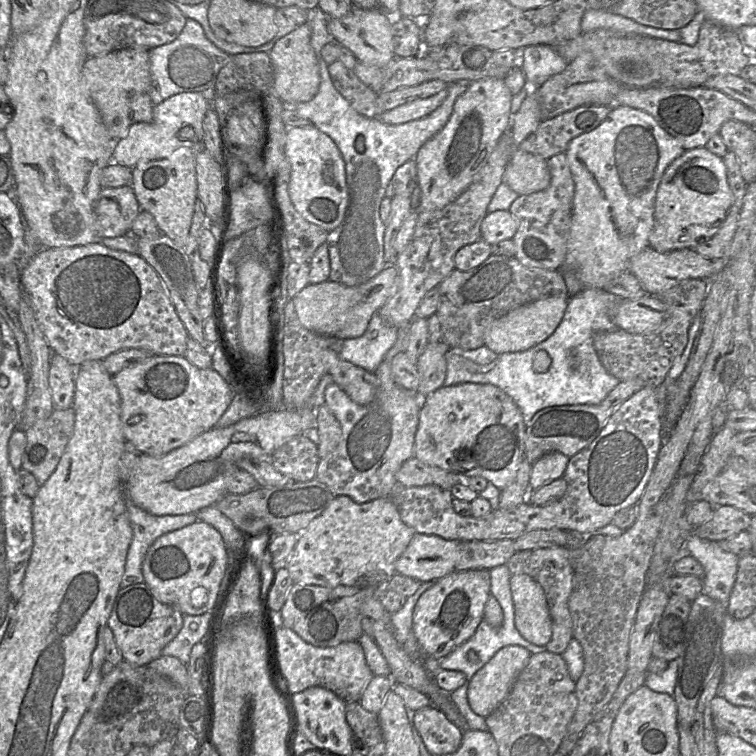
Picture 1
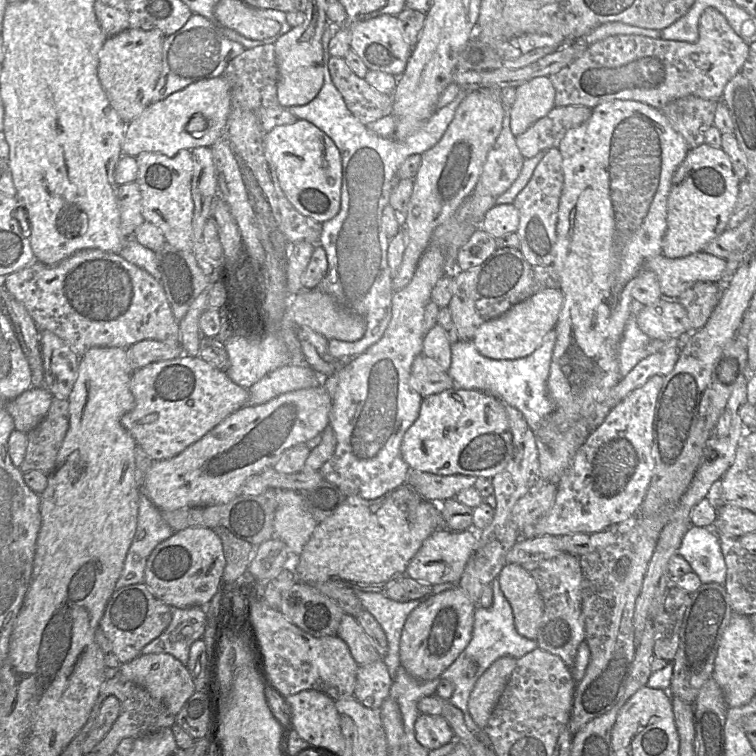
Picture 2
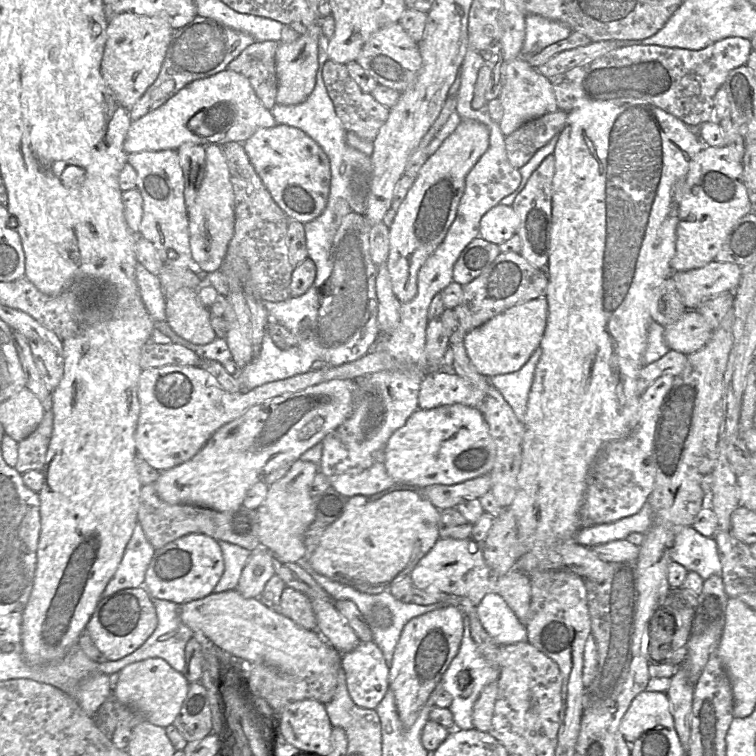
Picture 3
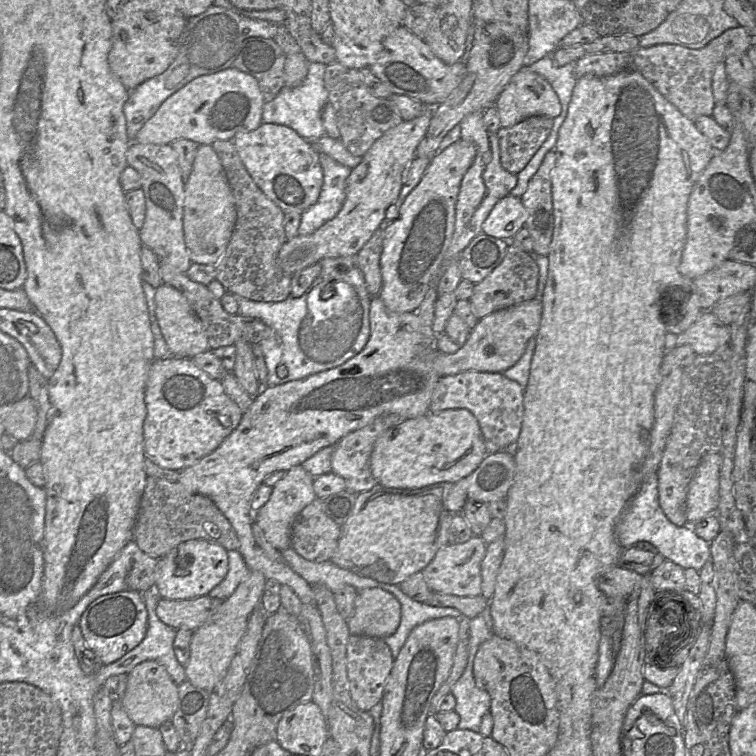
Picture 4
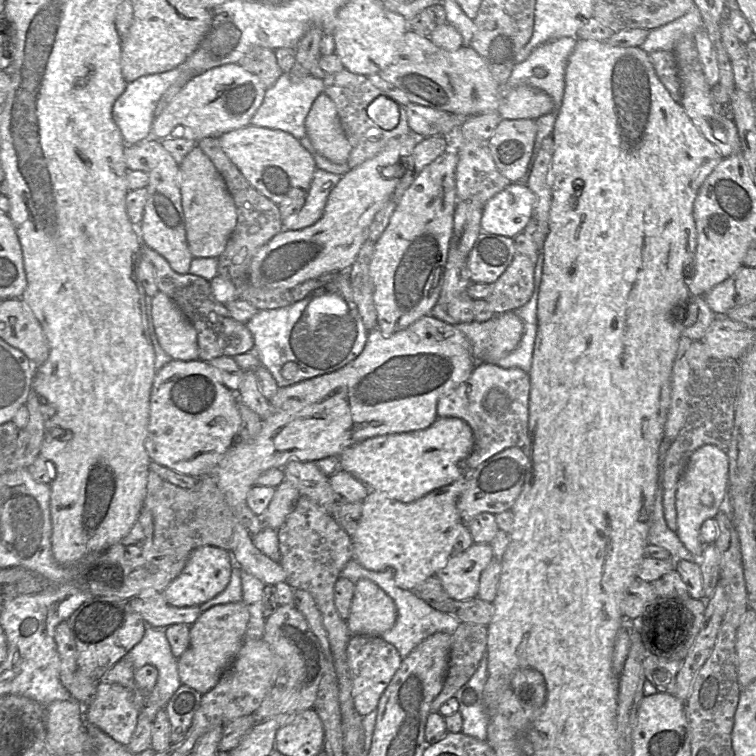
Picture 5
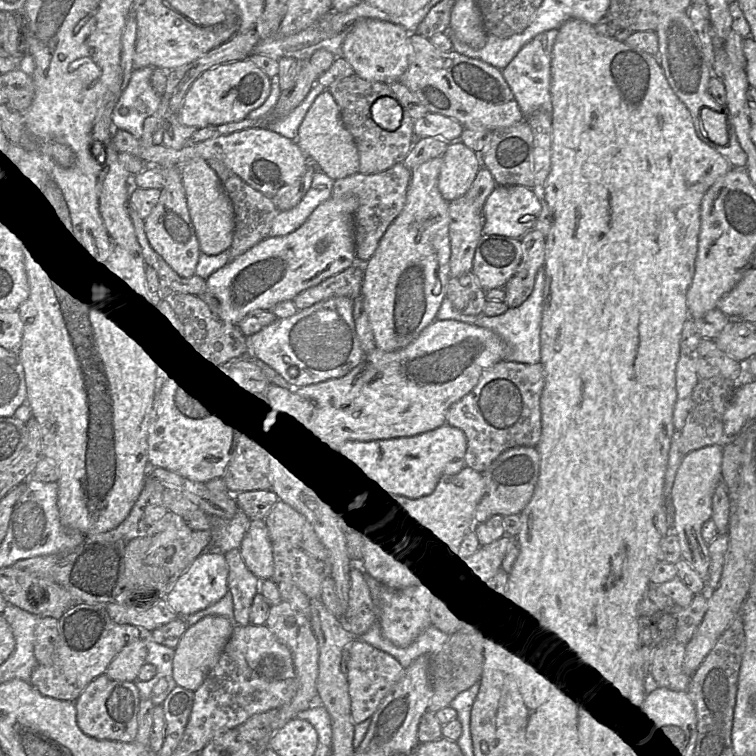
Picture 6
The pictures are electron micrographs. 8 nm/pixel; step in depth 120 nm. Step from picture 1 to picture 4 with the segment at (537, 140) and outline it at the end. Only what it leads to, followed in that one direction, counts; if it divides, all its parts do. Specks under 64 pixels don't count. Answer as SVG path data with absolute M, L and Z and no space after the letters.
M531 116L511 127L501 127L496 134L502 167L517 175L547 139L552 126L551 118Z

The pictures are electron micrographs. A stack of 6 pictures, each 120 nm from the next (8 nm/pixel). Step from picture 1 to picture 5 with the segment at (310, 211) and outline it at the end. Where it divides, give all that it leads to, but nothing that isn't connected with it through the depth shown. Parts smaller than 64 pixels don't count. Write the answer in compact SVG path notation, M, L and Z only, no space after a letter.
M248 125L222 134L219 144L251 186L276 205L291 199L297 192L307 193L316 164L313 156L291 134Z

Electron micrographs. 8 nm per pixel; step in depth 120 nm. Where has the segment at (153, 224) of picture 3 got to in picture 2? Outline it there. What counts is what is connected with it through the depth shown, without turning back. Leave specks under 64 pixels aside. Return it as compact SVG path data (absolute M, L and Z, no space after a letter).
M182 149L174 156L143 152L135 159L138 166L135 183L140 189L144 221L159 228L168 244L179 250L191 251L194 204L191 196L193 161L190 150Z

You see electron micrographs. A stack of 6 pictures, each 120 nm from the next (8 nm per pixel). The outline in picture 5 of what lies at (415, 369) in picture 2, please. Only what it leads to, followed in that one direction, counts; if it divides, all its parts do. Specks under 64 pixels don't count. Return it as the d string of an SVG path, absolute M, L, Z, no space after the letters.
M476 363L470 377L444 395L437 402L437 417L455 417L464 420L471 428L474 436L474 447L466 460L466 468L472 471L484 461L497 453L511 447L529 451L531 437L528 428L529 420L529 373L520 368L502 368L494 363Z

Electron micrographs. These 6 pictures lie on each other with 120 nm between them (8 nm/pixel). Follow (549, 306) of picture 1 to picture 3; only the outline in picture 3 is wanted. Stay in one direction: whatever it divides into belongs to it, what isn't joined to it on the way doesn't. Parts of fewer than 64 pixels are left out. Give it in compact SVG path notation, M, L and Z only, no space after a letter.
M540 296L516 304L467 332L463 339L466 354L475 369L487 377L520 369L539 346L547 322L548 304Z

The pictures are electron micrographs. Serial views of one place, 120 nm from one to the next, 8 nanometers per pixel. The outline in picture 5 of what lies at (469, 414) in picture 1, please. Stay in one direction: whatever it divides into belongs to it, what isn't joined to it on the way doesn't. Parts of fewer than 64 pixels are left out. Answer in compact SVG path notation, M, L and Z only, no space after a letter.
M437 417L426 429L377 436L346 448L337 458L337 470L349 473L372 491L383 492L397 501L410 503L433 490L466 478L466 460L473 447L473 432L464 420Z

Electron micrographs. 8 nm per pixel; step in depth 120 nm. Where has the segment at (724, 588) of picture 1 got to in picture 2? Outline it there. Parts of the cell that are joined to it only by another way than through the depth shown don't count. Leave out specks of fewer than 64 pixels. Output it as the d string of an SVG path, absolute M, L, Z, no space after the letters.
M691 526L677 554L682 556L702 584L725 584L726 564L717 534L711 528Z

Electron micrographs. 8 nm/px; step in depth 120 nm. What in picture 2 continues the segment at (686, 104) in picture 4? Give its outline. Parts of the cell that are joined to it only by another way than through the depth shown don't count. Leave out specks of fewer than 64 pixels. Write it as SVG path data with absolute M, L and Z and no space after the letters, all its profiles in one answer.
M712 7L702 13L698 30L699 39L691 44L639 35L614 35L587 46L579 58L548 77L555 90L555 107L582 106L593 109L601 103L629 100L661 110L672 100L686 96L722 101L726 85L741 72L749 58L750 46L734 32L725 17Z

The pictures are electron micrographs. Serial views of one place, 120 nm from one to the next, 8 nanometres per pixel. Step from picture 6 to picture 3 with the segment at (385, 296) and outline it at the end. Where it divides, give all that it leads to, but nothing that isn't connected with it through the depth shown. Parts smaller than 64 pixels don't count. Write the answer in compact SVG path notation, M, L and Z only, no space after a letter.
M461 120L417 173L389 227L386 265L392 291L400 303L407 303L415 297L418 271L443 241L456 217L465 190L466 176L488 147L487 126L476 120Z

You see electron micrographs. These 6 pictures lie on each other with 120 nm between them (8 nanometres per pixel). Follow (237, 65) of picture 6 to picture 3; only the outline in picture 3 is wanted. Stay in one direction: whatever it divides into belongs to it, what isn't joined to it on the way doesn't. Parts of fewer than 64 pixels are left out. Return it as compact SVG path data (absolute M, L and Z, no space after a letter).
M229 69L208 78L194 80L167 102L131 122L124 141L127 154L143 151L176 150L183 143L206 147L227 142L244 143L260 128L277 125L271 111L255 94L249 80Z

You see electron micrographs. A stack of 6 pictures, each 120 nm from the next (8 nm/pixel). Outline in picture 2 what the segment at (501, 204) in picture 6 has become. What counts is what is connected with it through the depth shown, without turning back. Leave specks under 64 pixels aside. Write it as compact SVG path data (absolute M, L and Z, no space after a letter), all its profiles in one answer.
M513 204L493 206L489 209L480 228L496 240L515 233L519 225L519 216Z

